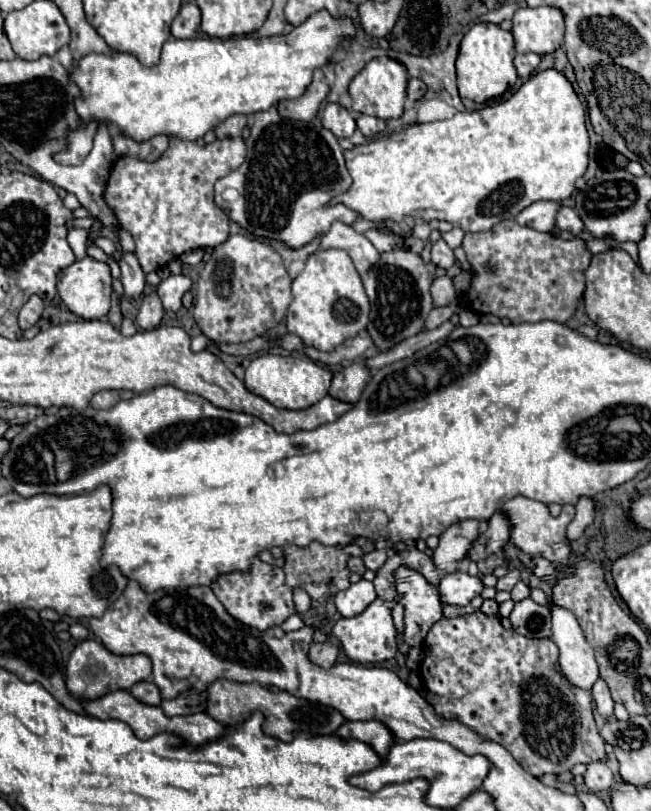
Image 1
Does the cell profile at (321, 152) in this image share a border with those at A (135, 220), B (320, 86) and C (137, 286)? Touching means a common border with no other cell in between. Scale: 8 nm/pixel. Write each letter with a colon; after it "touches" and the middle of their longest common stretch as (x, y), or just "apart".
A: touches (225, 176)
B: touches (290, 119)
C: apart

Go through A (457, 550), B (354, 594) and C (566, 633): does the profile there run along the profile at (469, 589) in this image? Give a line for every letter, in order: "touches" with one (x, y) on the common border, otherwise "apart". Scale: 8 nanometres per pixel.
A: touches (451, 572)
B: apart
C: apart

